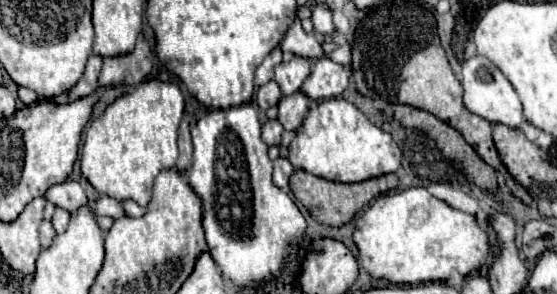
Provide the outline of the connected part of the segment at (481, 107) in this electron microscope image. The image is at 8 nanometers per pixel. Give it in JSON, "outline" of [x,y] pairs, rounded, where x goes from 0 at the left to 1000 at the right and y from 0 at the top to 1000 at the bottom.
{"outline":[[[847,190],[837,211],[829,211],[829,299],[833,299],[833,361],[847,388],[855,388],[876,415],[908,422],[919,435],[930,435],[941,415],[937,354],[934,354],[934,333],[930,333],[923,293],[873,190]]]}

